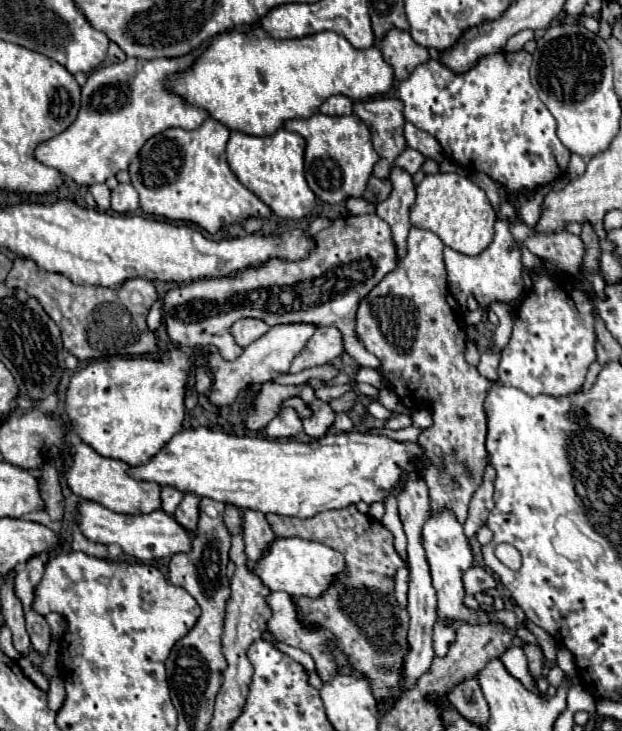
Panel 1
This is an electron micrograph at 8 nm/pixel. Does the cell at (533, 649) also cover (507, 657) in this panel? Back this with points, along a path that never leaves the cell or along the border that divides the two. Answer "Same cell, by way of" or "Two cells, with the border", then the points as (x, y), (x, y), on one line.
Two cells, with the border (523, 646), (523, 651), (529, 662), (529, 671), (537, 680)

